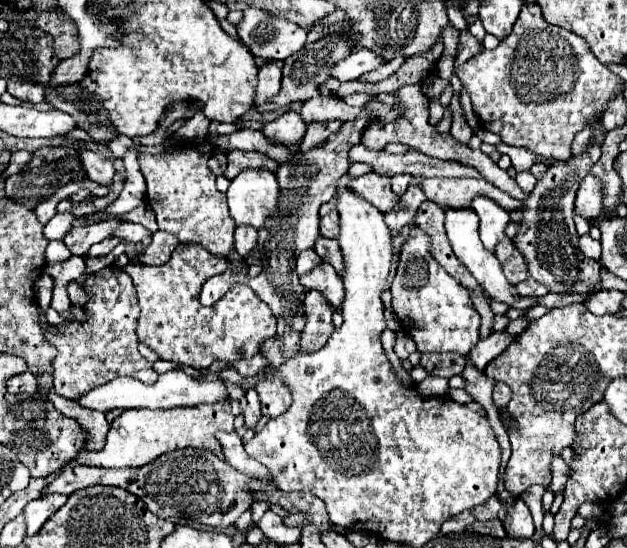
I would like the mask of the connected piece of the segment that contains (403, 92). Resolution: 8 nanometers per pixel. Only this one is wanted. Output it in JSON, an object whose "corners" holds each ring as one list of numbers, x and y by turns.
{"corners":[[408,85,408,87,402,87,400,91,400,107,404,107,404,113,400,119,396,121,390,121,390,123,372,123,370,127,366,127,364,135,362,135,362,143,372,149,372,151,380,151,384,149,386,143,404,143,408,147,412,147,414,151,418,153,424,153,428,157,436,157,436,159,448,159,448,161,458,161,458,163,466,163,466,165,472,165,476,167,486,181,490,181,492,185,496,185,498,189,502,189,504,193,508,193,510,197,516,197,520,201,524,201,528,195,518,187,518,183,514,179,508,177,508,173,504,169,500,169,488,155,484,155,480,149,470,149,468,145,462,145,458,143,450,133,438,133,434,129,434,125,428,123,428,97,420,91,420,85]]}

